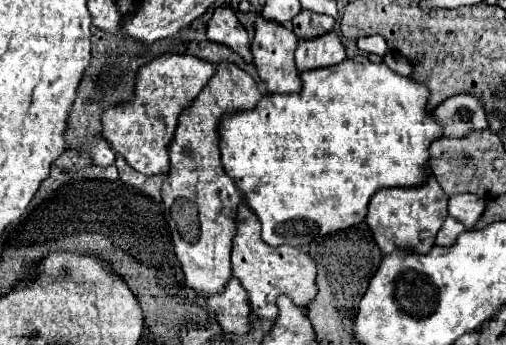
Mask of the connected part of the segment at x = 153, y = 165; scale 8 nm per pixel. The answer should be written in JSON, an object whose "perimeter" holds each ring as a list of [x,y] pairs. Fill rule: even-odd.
{"perimeter":[[[165,53],[137,71],[137,83],[133,97],[127,103],[105,107],[101,113],[101,135],[109,141],[111,149],[121,153],[125,161],[143,175],[161,175],[169,171],[167,145],[173,139],[179,113],[191,105],[191,101],[205,87],[213,75],[211,63],[205,63],[193,55]]]}

